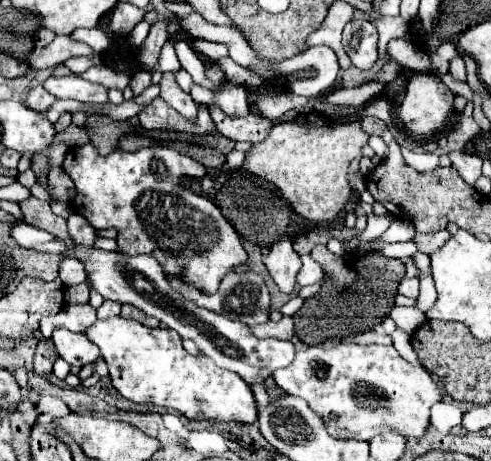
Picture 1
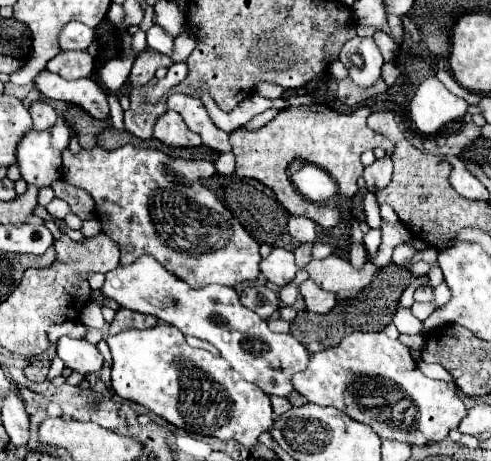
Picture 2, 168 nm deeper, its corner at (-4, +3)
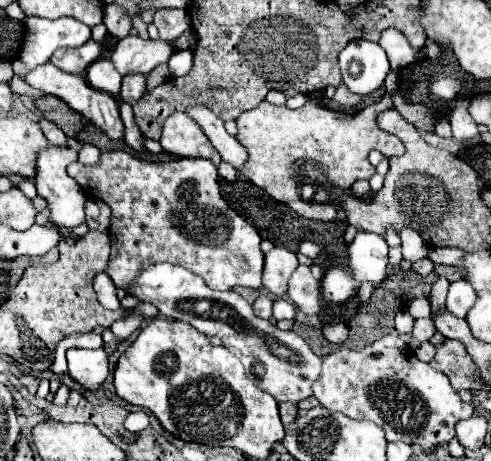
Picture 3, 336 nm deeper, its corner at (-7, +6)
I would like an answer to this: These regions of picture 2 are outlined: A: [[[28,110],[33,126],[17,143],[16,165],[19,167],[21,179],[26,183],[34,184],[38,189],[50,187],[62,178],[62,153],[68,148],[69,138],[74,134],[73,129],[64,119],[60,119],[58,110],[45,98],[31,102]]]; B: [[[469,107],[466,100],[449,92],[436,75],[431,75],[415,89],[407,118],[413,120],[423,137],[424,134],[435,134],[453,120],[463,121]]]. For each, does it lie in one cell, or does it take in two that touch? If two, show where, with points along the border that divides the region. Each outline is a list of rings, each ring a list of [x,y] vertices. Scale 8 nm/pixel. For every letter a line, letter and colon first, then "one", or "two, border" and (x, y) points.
A: two, border (60, 119), (47, 130), (32, 129)
B: one

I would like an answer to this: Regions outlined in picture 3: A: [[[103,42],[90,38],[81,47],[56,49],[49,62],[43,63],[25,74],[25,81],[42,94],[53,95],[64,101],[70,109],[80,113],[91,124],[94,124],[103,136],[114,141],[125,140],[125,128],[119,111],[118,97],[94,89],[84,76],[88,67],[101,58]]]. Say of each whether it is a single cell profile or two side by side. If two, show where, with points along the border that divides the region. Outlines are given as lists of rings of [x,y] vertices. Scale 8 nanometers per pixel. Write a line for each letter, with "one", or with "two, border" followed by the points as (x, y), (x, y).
A: two, border (48, 62), (66, 72), (73, 74), (81, 73), (83, 75)

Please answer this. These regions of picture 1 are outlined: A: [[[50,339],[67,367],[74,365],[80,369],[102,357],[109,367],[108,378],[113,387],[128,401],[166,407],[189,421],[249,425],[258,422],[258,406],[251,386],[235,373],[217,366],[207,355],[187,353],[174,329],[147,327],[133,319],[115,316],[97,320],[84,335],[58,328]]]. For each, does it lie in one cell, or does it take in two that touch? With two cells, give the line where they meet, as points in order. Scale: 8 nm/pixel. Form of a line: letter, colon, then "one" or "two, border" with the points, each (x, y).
A: two, border (86, 333), (86, 336), (99, 350), (100, 356)

